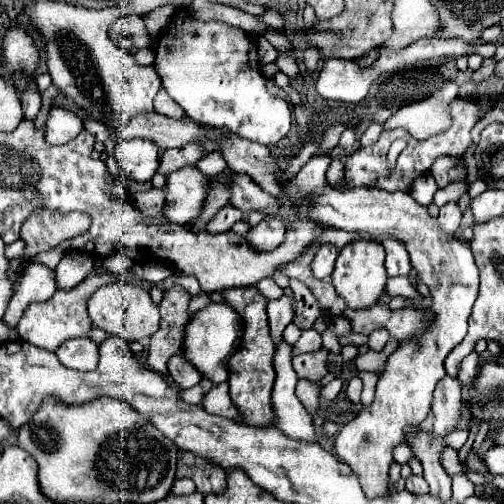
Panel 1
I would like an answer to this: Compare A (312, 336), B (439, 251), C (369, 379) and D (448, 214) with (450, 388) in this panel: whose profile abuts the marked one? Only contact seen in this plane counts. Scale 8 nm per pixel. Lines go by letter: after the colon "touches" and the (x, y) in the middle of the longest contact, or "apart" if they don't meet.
A: apart
B: touches (434, 390)
C: apart
D: apart

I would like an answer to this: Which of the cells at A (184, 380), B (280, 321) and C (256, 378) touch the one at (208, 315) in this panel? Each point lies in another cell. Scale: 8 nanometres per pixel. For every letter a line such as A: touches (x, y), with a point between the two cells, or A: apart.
A: touches (193, 364)
B: apart
C: touches (240, 338)

